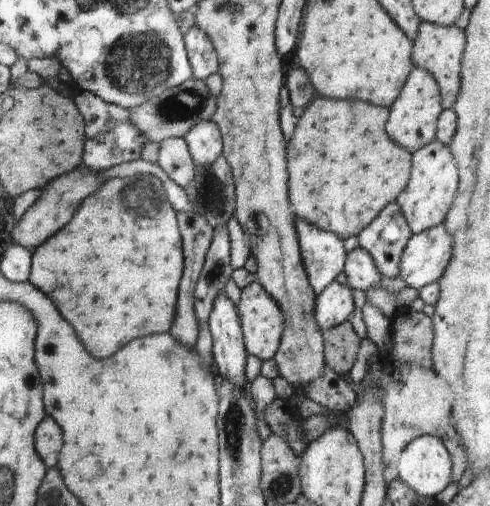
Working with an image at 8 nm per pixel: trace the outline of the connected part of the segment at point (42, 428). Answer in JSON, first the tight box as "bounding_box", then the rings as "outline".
{"bounding_box":[37,416,66,468],"outline":[[[52,416],[46,417],[37,430],[37,448],[49,468],[61,464],[60,454],[64,444],[66,442],[64,442],[64,429],[61,423]]]}

